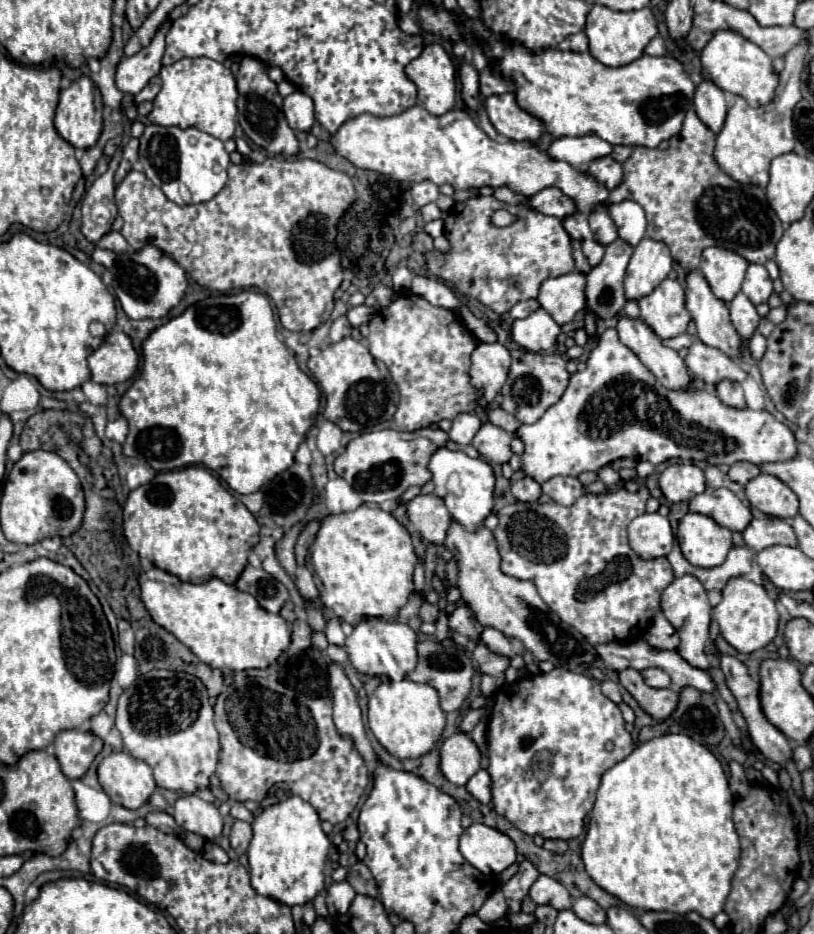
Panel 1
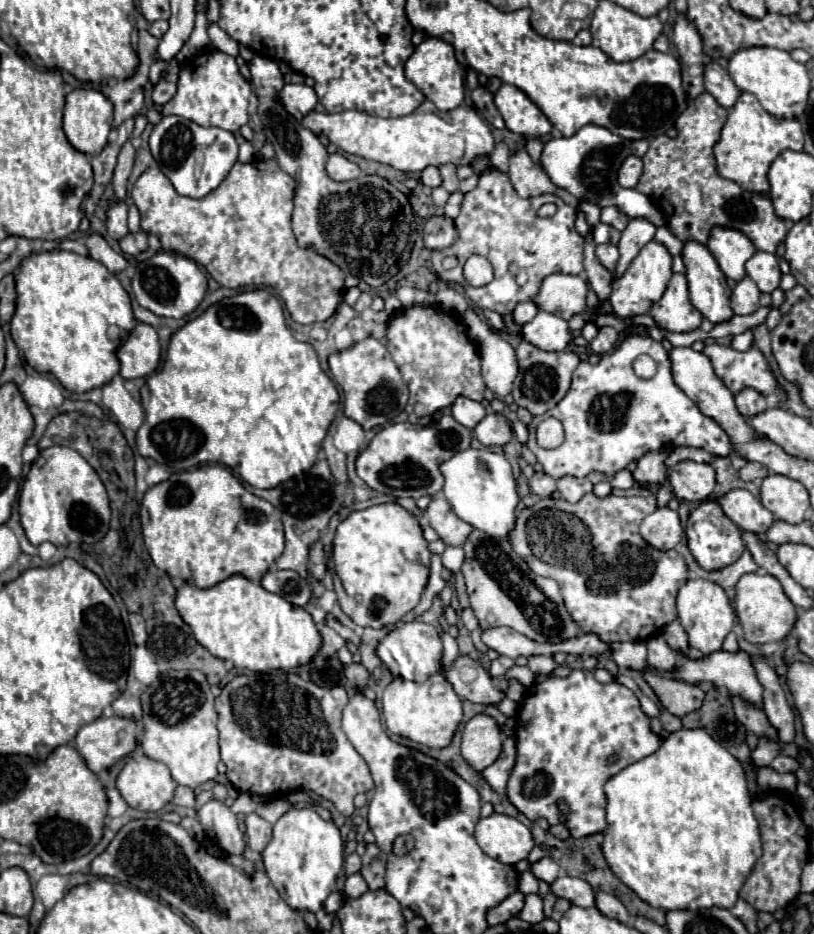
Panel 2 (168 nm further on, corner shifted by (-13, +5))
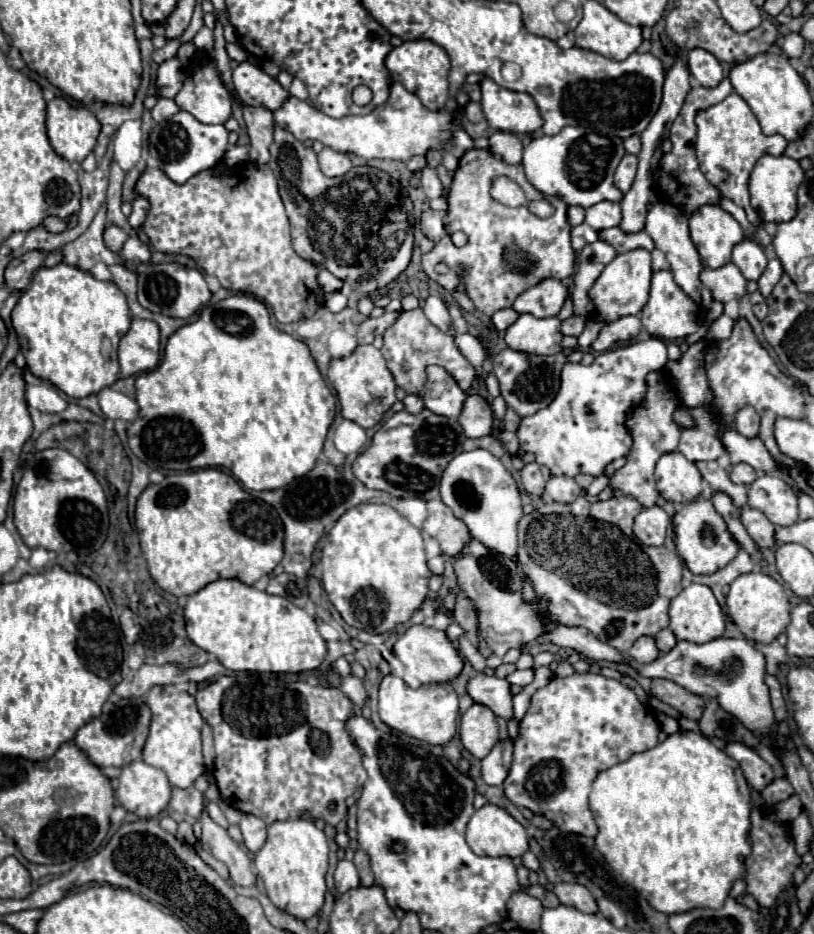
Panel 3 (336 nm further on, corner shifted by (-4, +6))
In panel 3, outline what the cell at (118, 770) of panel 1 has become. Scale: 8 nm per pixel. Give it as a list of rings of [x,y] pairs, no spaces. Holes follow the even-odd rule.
[[[134,760],[122,766],[114,794],[128,812],[134,812],[140,818],[152,818],[170,802],[170,790],[170,782],[160,768]]]

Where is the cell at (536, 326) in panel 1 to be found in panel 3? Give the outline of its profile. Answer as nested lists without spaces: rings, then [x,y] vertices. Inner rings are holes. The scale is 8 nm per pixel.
[[[522,314],[506,332],[506,344],[520,352],[530,354],[558,354],[562,350],[560,320],[536,318],[532,314]]]

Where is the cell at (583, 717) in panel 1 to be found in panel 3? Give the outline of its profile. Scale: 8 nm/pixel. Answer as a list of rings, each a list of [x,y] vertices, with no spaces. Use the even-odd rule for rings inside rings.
[[[572,674],[568,678],[552,678],[548,686],[534,692],[532,702],[524,718],[520,720],[520,730],[514,740],[514,760],[510,772],[502,784],[506,798],[518,806],[528,808],[534,814],[546,816],[556,828],[582,836],[596,836],[598,828],[588,806],[588,794],[592,782],[602,770],[608,770],[630,756],[650,750],[658,744],[660,726],[654,714],[642,706],[636,694],[620,684],[618,680],[604,678],[602,674]]]

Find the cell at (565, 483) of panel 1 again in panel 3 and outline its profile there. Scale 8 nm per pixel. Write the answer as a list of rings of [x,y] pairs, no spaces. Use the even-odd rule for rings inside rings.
[[[552,476],[546,484],[546,496],[554,502],[574,502],[580,496],[580,486],[574,478]]]

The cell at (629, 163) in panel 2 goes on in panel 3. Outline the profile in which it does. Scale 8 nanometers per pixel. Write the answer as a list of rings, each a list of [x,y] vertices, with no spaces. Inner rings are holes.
[[[626,154],[618,168],[616,168],[616,174],[614,174],[614,184],[626,194],[632,186],[632,180],[636,176],[636,170],[638,170],[638,156],[632,156],[632,154]]]

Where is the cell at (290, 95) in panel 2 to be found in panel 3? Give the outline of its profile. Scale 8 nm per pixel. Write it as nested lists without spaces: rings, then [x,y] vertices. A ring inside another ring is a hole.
[[[252,62],[238,64],[232,72],[232,78],[238,96],[250,106],[278,110],[290,98],[290,92],[276,78],[268,76]]]

